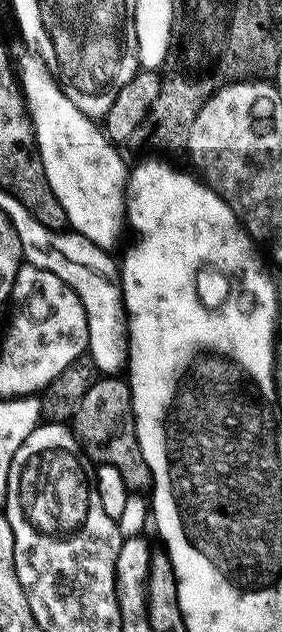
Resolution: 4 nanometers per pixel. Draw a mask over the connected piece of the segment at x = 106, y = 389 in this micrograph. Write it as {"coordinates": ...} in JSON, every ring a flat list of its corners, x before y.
{"coordinates":[[100,377,96,384,86,393,82,405,76,410,74,427,86,448,89,459,97,464,105,463,114,465,118,473,122,473,122,481,132,493,144,493,152,486,152,470,146,465,146,457,138,445,138,433,136,432,136,414,132,408,132,388,120,377]]}

